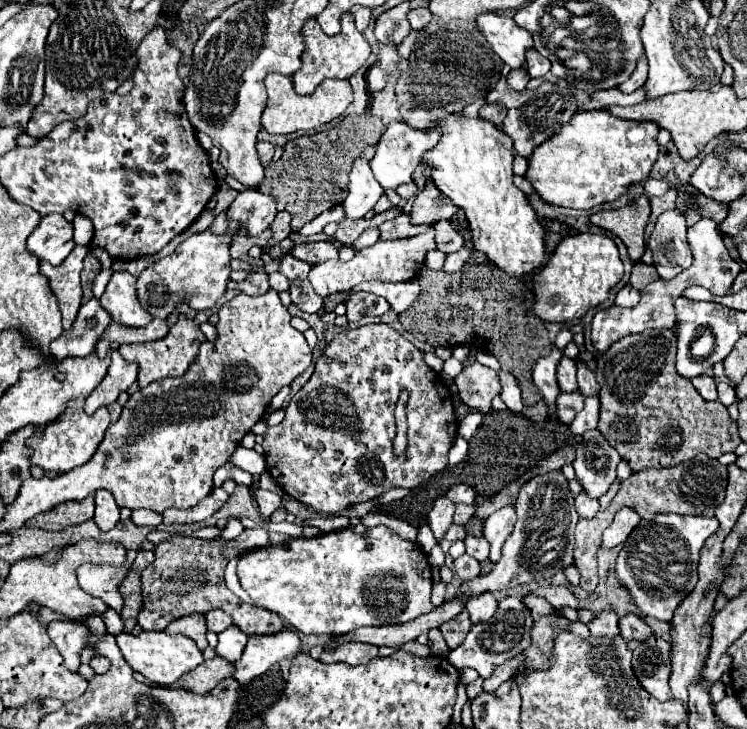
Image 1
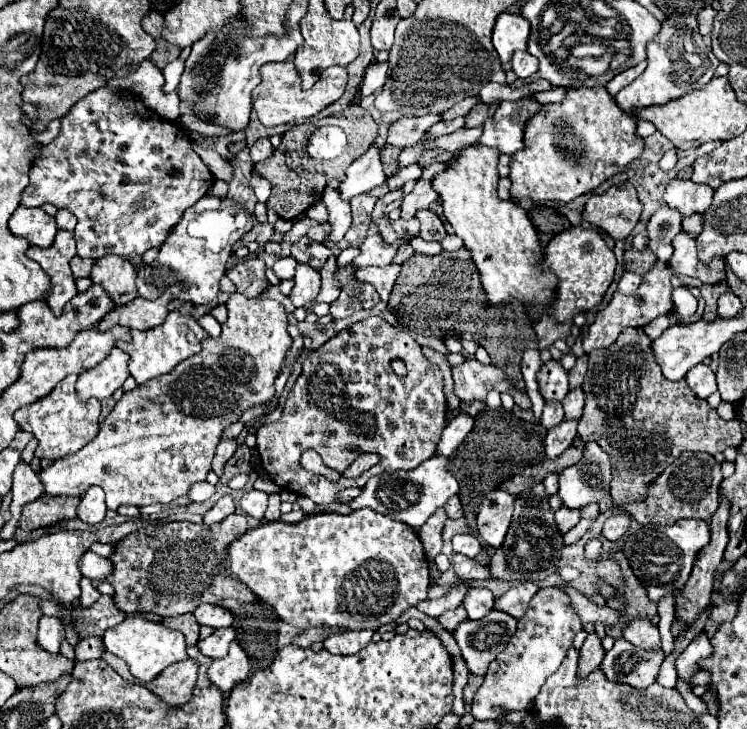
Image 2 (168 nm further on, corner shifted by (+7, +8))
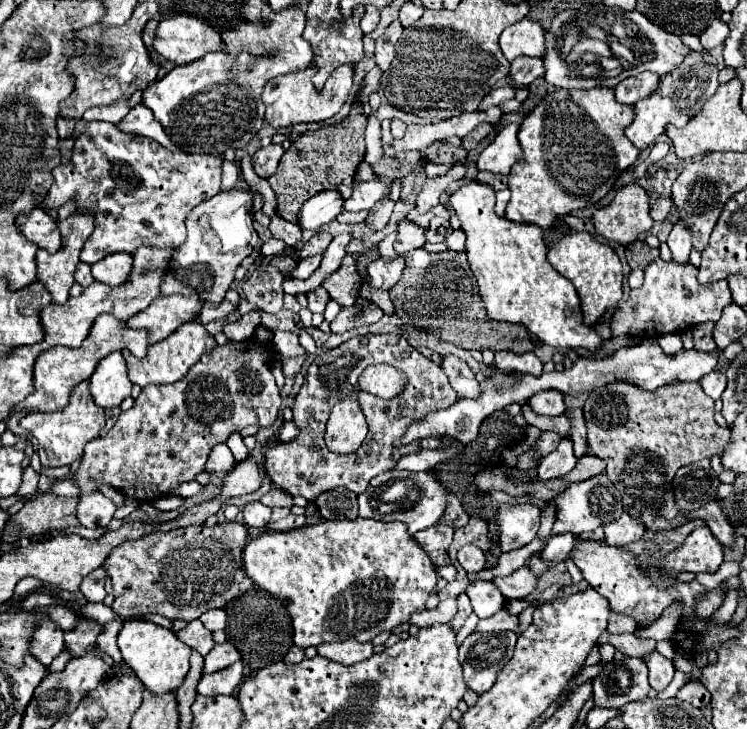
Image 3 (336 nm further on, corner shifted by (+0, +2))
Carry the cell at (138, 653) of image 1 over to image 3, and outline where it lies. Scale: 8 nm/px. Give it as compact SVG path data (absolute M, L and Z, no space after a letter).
M143 619L125 621L119 633L119 649L121 649L123 661L141 679L145 689L155 695L179 689L189 671L191 649L183 641L179 641L173 631L163 629L151 621L143 621Z

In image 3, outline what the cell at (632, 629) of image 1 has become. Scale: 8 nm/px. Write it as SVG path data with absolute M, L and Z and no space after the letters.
M653 651L647 657L647 667L649 667L649 685L655 691L663 691L671 683L673 675L675 675L673 661L669 661L663 655L659 655L659 651Z

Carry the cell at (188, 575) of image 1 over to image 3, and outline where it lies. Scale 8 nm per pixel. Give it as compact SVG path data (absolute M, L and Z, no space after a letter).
M225 521L215 527L191 525L169 533L151 533L137 541L123 543L107 559L107 573L113 583L113 605L117 619L103 625L97 637L97 649L115 663L123 663L117 645L117 633L125 619L157 613L163 617L193 621L205 611L225 607L231 599L245 593L253 581L243 567L243 549L247 545L247 527Z

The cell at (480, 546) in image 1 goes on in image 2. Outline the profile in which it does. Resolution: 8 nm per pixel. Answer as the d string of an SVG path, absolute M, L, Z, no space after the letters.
M462 533L462 535L454 535L452 537L452 545L454 545L454 551L456 553L462 553L466 557L476 557L482 549L478 537L470 535L470 533Z

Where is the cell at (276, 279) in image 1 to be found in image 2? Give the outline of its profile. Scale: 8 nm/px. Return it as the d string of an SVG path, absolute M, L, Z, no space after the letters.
M280 257L272 267L272 271L276 273L278 279L292 279L294 269L296 269L296 259L294 257Z

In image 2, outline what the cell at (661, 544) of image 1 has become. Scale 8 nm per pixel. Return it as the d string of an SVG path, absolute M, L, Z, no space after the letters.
M680 519L674 525L636 525L626 535L622 553L626 555L634 575L644 583L648 599L658 603L670 591L682 589L690 577L694 559L710 539L710 527L702 519Z

